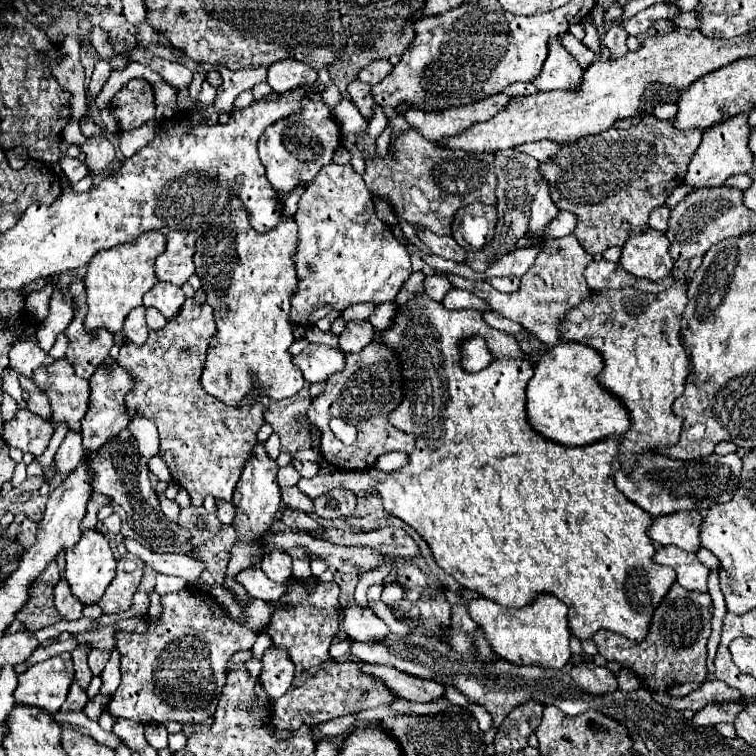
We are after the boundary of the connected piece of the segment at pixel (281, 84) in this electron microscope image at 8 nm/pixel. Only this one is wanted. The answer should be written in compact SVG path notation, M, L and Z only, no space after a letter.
M295 59L273 63L267 73L267 83L277 93L287 93L297 87L309 87L315 85L315 81L317 81L317 73L309 65L297 63Z

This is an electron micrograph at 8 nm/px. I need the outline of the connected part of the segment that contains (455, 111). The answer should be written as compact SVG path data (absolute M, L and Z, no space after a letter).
M491 95L489 99L481 99L477 103L465 105L465 107L451 107L445 111L421 111L421 109L409 109L405 113L405 121L411 129L417 129L417 133L425 135L425 139L439 141L441 137L451 137L461 133L463 129L471 127L477 121L485 121L493 117L497 111L501 111L507 105L507 95Z

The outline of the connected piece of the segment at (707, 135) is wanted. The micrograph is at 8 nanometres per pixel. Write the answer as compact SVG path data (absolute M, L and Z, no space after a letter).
M737 115L737 119L727 119L725 123L717 123L717 127L709 127L709 131L703 131L703 141L695 151L685 175L685 181L693 189L721 187L727 177L737 173L747 173L751 169L753 153L749 151L751 127L747 123L747 117L749 115Z

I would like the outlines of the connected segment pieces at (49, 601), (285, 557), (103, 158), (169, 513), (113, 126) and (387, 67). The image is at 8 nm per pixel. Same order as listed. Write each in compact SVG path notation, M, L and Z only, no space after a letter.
M49 563L49 567L41 573L41 579L37 579L33 587L29 587L29 603L25 603L21 615L17 615L17 619L29 633L53 625L61 619L61 615L57 615L57 609L53 607L53 587L61 579L59 575L61 573L57 563Z
M285 551L265 553L265 559L261 559L261 569L275 583L285 583L291 577L291 555Z
M89 137L81 145L81 153L85 155L87 169L95 175L105 175L115 165L115 147L107 137Z
M159 493L159 501L161 501L161 509L163 509L165 517L177 521L179 519L179 505L175 501L169 501L163 493Z
M104 109L100 111L100 118L103 125L113 134L119 132L118 121L110 109Z
M377 59L377 61L369 63L367 67L363 67L359 71L359 81L365 81L369 85L377 85L377 83L381 83L385 79L385 75L391 73L391 69L393 67L391 67L391 63L387 59Z

